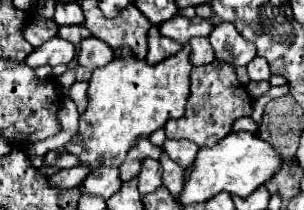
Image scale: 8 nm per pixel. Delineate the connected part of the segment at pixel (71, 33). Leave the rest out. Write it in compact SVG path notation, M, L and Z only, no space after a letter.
M79 24L79 26L61 26L59 28L59 36L69 40L69 42L73 42L73 44L79 44L81 40L91 36L91 30L85 28L83 24Z

